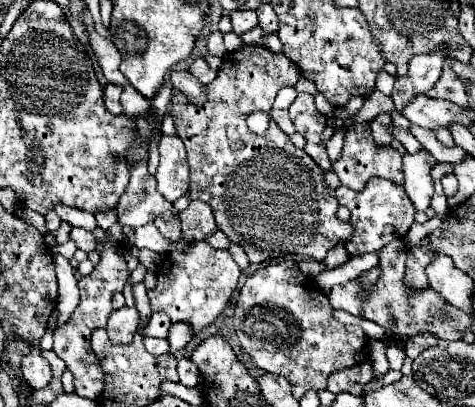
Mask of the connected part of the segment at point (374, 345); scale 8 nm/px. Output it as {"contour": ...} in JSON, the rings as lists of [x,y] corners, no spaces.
{"contour":[[[369,340],[369,358],[371,358],[375,380],[379,380],[383,374],[389,372],[389,362],[387,362],[385,350],[387,350],[387,346],[381,340]]]}

